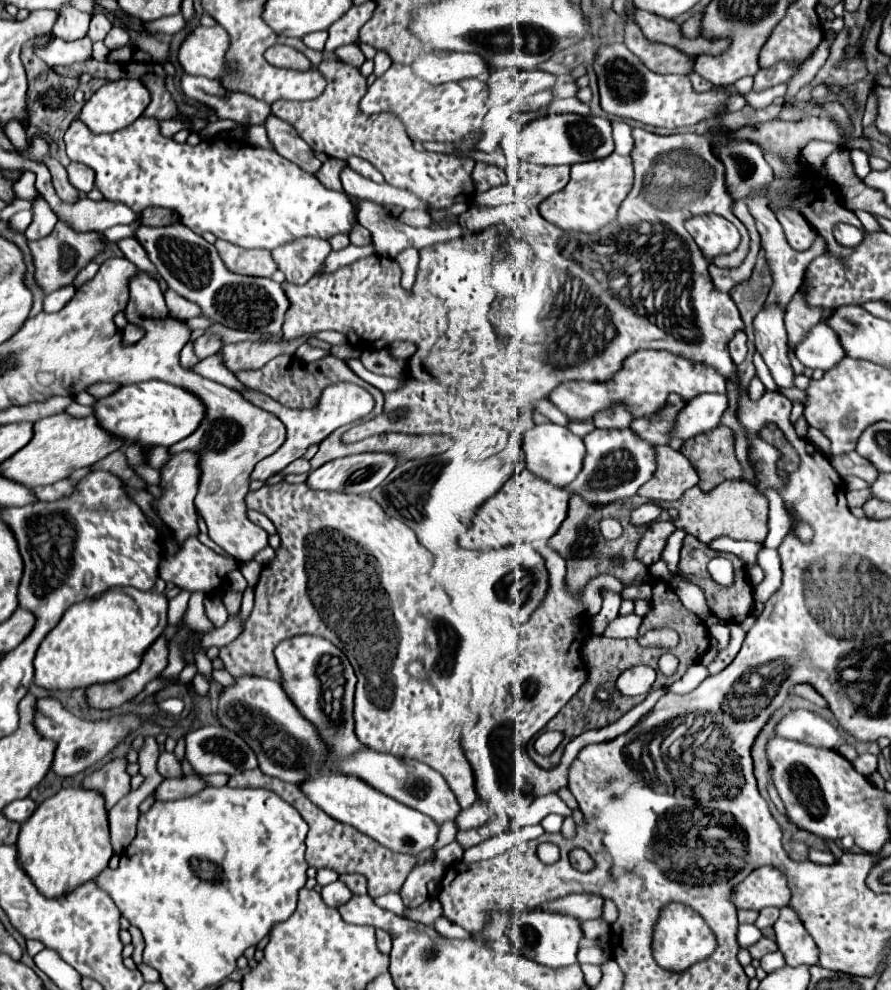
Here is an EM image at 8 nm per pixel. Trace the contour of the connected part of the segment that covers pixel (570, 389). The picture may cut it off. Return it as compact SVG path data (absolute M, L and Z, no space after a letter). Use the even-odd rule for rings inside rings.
M637 351L625 359L623 369L611 379L611 383L567 381L551 391L549 401L577 421L593 419L595 413L607 411L615 405L623 405L635 419L639 419L653 417L665 409L667 395L671 391L683 401L691 401L701 393L725 393L725 379L713 367L691 363L689 359L671 355L669 351Z

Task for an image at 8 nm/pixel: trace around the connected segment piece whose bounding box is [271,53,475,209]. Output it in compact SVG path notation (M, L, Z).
M325 53L325 59L319 65L321 75L327 81L325 91L311 99L311 101L275 101L271 105L271 111L291 123L295 131L299 133L305 143L319 153L325 153L329 157L351 157L357 155L369 163L373 163L375 169L379 169L385 177L385 181L393 187L407 189L415 193L419 199L429 203L429 209L441 209L457 203L463 196L473 197L475 185L471 179L475 161L473 159L459 159L449 157L443 153L429 153L429 151L415 151L409 135L405 133L403 123L391 115L389 111L379 115L365 115L359 109L359 102L367 93L367 81L359 73L359 69L351 67L349 63L329 57Z

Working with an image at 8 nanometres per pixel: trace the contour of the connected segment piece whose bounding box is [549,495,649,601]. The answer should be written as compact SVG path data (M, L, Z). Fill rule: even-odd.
M571 495L569 499L569 511L567 511L567 519L561 523L559 531L549 539L549 547L553 551L557 551L565 561L567 561L567 577L565 577L565 585L567 585L567 591L571 593L573 599L581 599L581 589L595 577L599 575L615 575L623 585L641 585L645 583L645 579L649 579L649 569L635 557L635 551L637 551L637 545L639 541L643 539L647 527L633 527L629 525L629 513L639 507L643 501L641 497L631 497L631 499L623 499L623 503L609 503L607 507L589 507L587 503L583 503L583 499L579 499L579 495ZM605 517L613 517L617 519L621 525L623 525L623 535L615 541L607 541L603 539L601 531L599 531L599 521L605 519ZM613 555L623 555L625 557L625 563L623 567L615 567L611 557Z

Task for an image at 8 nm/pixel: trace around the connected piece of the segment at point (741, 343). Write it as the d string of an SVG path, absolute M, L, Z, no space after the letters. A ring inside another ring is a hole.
M737 331L735 337L729 341L729 353L731 353L731 359L737 365L745 361L745 355L747 355L747 335L745 335L745 331Z

